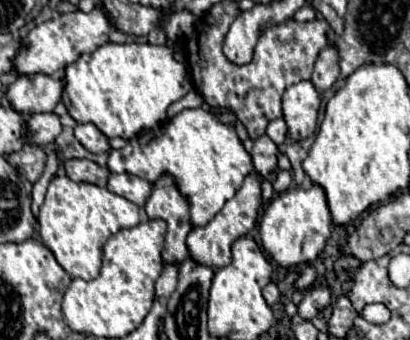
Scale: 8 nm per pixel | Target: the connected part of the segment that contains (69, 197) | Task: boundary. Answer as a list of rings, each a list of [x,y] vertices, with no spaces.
[[[68,176],[50,180],[38,224],[42,220],[42,242],[54,254],[58,264],[72,276],[94,280],[102,268],[102,248],[106,240],[122,228],[134,228],[140,222],[140,208],[130,200],[88,182],[74,182]]]

